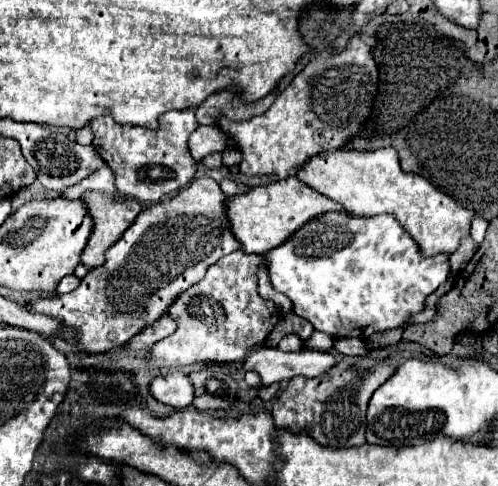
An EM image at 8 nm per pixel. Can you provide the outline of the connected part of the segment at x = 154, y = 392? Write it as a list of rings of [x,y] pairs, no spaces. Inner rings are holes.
[[[173,370],[165,376],[157,376],[151,382],[151,396],[173,408],[187,408],[193,402],[195,388],[189,376]]]

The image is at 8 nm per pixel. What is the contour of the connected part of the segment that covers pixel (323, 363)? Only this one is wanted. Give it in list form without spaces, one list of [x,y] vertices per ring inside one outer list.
[[[259,348],[245,356],[243,368],[261,376],[263,386],[291,380],[295,376],[321,376],[331,370],[335,358],[327,352],[303,348],[301,352],[281,352],[279,348]]]

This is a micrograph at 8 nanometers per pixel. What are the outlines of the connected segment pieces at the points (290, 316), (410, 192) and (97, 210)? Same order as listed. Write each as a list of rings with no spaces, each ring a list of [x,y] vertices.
[[[285,312],[285,314],[281,314],[279,324],[271,330],[271,336],[267,338],[267,342],[279,342],[287,334],[295,334],[303,342],[307,342],[311,332],[313,332],[313,326],[307,320],[299,318],[295,312]]]
[[[381,148],[373,152],[321,152],[301,164],[297,178],[313,190],[321,192],[323,196],[343,204],[355,216],[369,218],[393,214],[397,222],[415,238],[425,256],[435,256],[439,252],[455,252],[461,238],[469,234],[471,220],[475,216],[475,212],[461,208],[461,204],[431,186],[423,176],[403,172],[395,148]]]
[[[87,192],[83,200],[93,216],[95,226],[87,248],[83,250],[81,262],[87,268],[99,268],[105,262],[105,250],[123,236],[143,206],[135,198],[115,198],[105,192]]]

